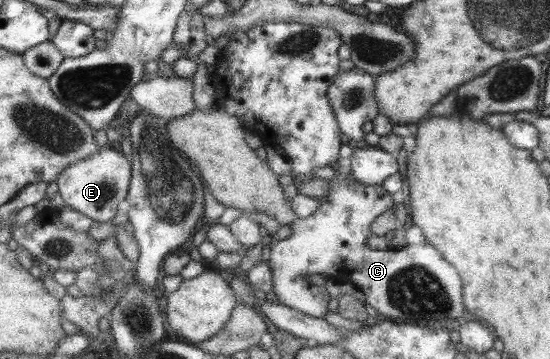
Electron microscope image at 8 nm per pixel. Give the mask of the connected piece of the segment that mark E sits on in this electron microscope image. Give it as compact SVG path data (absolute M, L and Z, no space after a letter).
M110 144L103 146L92 157L67 167L58 175L55 183L64 205L94 222L108 223L114 218L116 206L127 196L130 178L131 167L128 158L124 157L116 146Z

